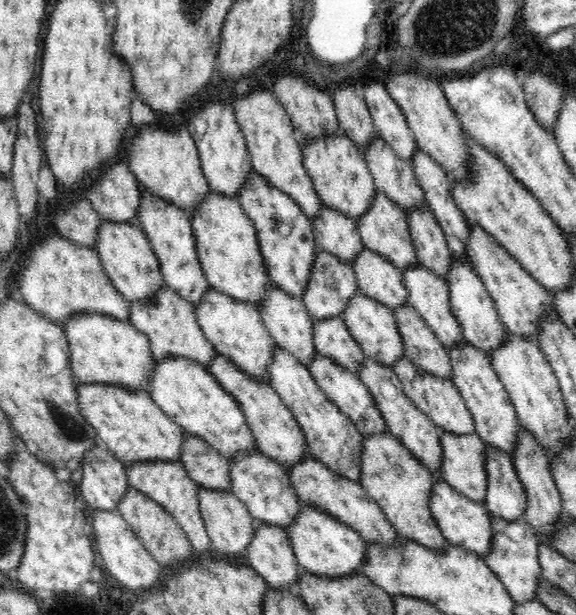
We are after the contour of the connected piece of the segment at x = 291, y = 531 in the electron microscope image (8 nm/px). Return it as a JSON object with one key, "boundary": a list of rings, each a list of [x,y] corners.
{"boundary":[[[307,504],[302,505],[300,515],[292,522],[291,527],[284,531],[303,571],[318,577],[346,577],[362,572],[362,565],[366,559],[366,541],[356,530],[321,509]]]}

